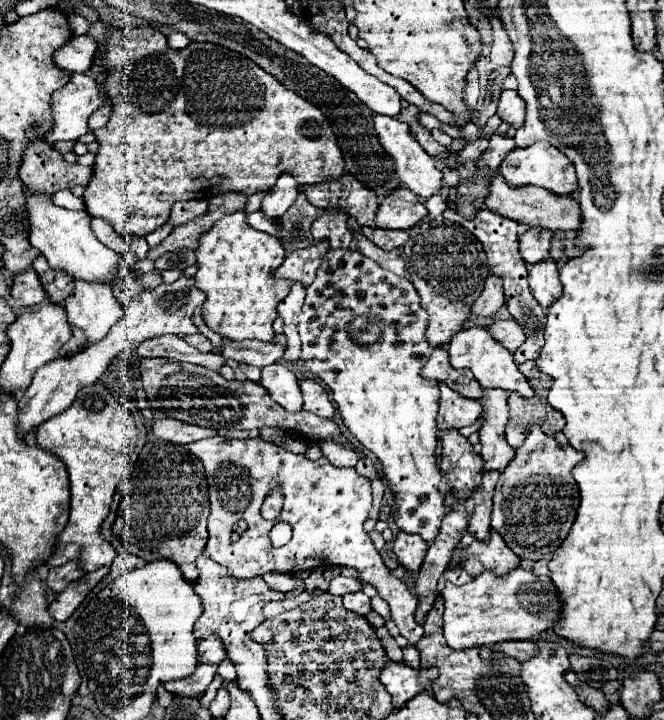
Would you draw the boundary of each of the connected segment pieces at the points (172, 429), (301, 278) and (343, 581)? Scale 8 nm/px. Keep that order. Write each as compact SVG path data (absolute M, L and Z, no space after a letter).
M162 418L162 420L154 422L152 434L156 438L172 442L172 444L190 444L190 442L198 442L202 438L216 436L218 432L212 430L212 428L194 426L194 424L188 424L188 422L174 420L174 418Z
M318 242L306 250L296 250L290 256L286 256L282 266L276 270L274 278L302 282L302 286L308 288L314 282L322 254L326 254L326 252L328 252L328 242Z
M336 576L330 582L330 594L334 596L344 596L348 592L360 592L364 586L364 582L360 578L344 578L344 576Z

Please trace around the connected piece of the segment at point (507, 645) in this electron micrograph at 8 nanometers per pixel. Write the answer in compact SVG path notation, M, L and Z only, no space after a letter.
M502 642L502 644L494 644L492 650L502 652L506 656L512 656L512 658L516 658L520 662L530 660L538 652L536 646L534 646L534 642Z

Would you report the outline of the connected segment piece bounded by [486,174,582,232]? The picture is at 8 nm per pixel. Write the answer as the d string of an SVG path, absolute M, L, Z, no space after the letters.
M496 174L492 178L492 184L490 184L490 196L486 198L486 208L504 216L504 218L510 218L510 220L516 220L516 222L524 222L528 226L540 226L540 228L548 228L548 230L564 230L564 232L570 232L570 230L578 230L578 222L582 220L582 212L578 210L578 204L572 202L570 196L558 196L558 194L550 194L548 190L542 190L538 186L524 186L524 188L512 188L506 184L506 180Z

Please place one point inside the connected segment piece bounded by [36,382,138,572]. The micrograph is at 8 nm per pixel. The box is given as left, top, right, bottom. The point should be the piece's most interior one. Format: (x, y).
(94, 439)

